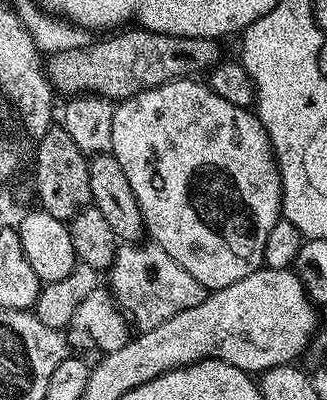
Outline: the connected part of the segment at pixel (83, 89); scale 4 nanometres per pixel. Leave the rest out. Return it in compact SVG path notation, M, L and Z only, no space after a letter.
M138 26L108 36L111 36L108 40L99 40L96 44L94 41L76 52L57 52L46 57L47 78L60 97L74 98L90 94L103 96L112 102L128 100L171 80L202 77L202 72L203 75L210 73L224 59L219 49L220 41L217 40L170 36L149 32Z

